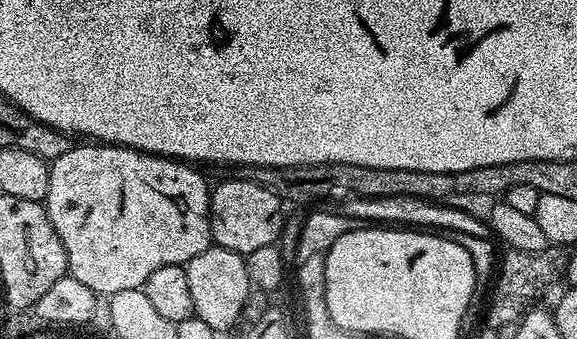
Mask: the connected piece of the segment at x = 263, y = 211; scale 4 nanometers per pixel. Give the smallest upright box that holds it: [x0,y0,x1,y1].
[211,177,284,256]

